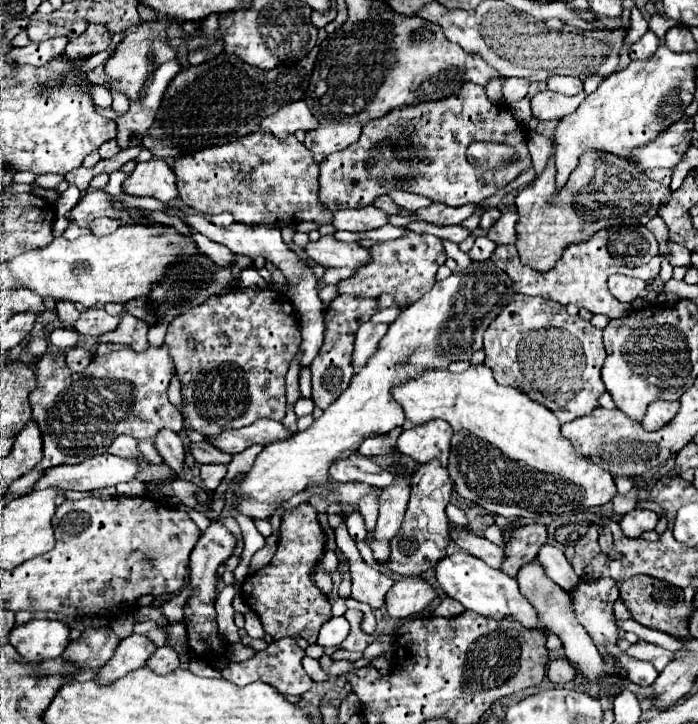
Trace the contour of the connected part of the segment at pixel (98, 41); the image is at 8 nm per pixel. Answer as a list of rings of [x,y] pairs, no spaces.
[[[88,24],[86,32],[74,40],[68,42],[66,46],[66,58],[68,60],[80,60],[88,58],[92,54],[98,54],[106,50],[110,44],[110,34],[104,26],[100,24]]]

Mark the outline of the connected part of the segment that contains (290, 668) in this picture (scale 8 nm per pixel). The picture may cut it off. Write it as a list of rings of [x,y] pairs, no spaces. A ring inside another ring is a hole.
[[[280,638],[268,644],[268,648],[259,651],[244,662],[230,662],[226,668],[220,670],[222,678],[238,684],[238,686],[246,686],[250,682],[262,680],[266,684],[272,684],[280,694],[298,694],[302,696],[304,692],[310,690],[312,686],[312,678],[304,672],[302,668],[302,658],[306,656],[306,652],[296,644],[294,638]]]

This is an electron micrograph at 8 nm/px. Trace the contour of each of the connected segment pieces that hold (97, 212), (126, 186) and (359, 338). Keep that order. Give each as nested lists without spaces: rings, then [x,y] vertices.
[[[86,192],[86,196],[68,214],[68,218],[80,228],[86,228],[94,218],[100,218],[100,216],[130,218],[130,212],[112,208],[112,202],[108,200],[106,192]]]
[[[164,160],[138,162],[134,172],[122,184],[122,190],[132,196],[150,196],[160,202],[170,202],[178,196],[176,176]]]
[[[366,322],[360,326],[358,334],[356,334],[356,344],[354,344],[354,370],[360,370],[366,360],[376,352],[380,338],[388,332],[388,324],[372,324]]]

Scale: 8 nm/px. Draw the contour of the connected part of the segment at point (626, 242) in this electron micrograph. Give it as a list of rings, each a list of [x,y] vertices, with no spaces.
[[[618,226],[618,228],[604,228],[596,232],[584,244],[572,244],[566,248],[562,258],[558,260],[556,268],[550,272],[536,272],[528,266],[520,264],[518,252],[514,244],[498,246],[490,258],[500,270],[504,270],[518,294],[526,296],[542,296],[560,302],[562,306],[576,304],[578,308],[586,308],[592,314],[604,314],[608,318],[621,318],[633,310],[630,303],[621,303],[606,293],[606,280],[612,274],[626,274],[640,280],[654,280],[660,274],[660,256],[658,256],[658,242],[646,226]]]

